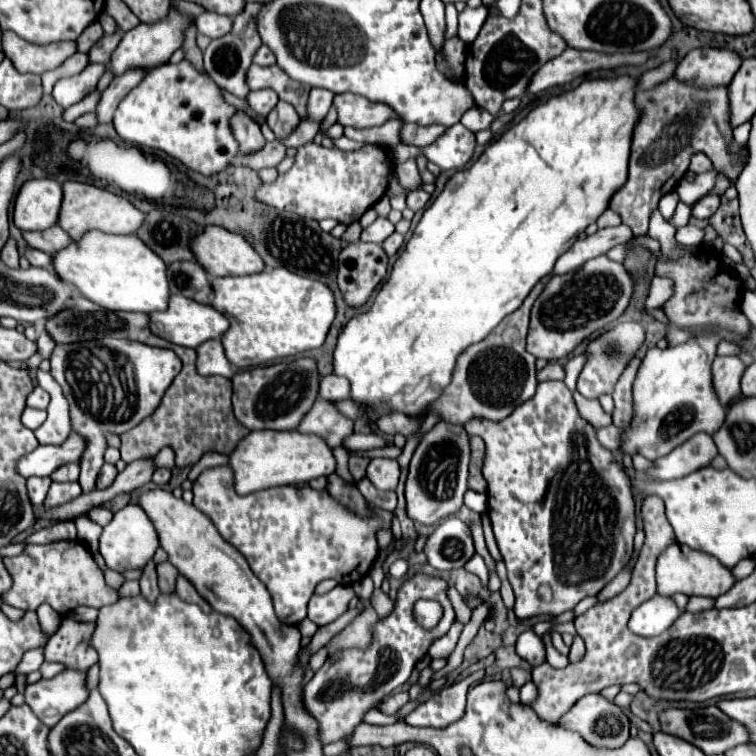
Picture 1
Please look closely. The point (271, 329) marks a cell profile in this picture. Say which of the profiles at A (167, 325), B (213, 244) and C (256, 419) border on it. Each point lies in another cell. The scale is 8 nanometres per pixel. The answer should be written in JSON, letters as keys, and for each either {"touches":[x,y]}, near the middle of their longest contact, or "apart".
{"A":{"touches":[223,315]},"B":{"touches":[236,275]},"C":{"touches":[269,363]}}

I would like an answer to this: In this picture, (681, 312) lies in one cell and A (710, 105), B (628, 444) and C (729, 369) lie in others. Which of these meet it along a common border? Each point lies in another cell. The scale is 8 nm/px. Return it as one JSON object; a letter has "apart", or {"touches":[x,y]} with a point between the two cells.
{"A":{"touches":[650,219]},"B":{"touches":[688,339]},"C":"apart"}

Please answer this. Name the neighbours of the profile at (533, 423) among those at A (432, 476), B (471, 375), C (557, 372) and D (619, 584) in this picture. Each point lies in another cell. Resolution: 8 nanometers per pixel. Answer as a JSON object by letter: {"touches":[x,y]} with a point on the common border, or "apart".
{"A":{"touches":[466,431]},"B":{"touches":[505,416]},"C":{"touches":[551,379]},"D":{"touches":[611,580]}}

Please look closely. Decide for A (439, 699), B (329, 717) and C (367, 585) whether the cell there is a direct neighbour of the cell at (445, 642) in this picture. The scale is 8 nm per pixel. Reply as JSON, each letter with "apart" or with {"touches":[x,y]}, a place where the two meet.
{"A":"apart","B":{"touches":[440,637]},"C":"apart"}

